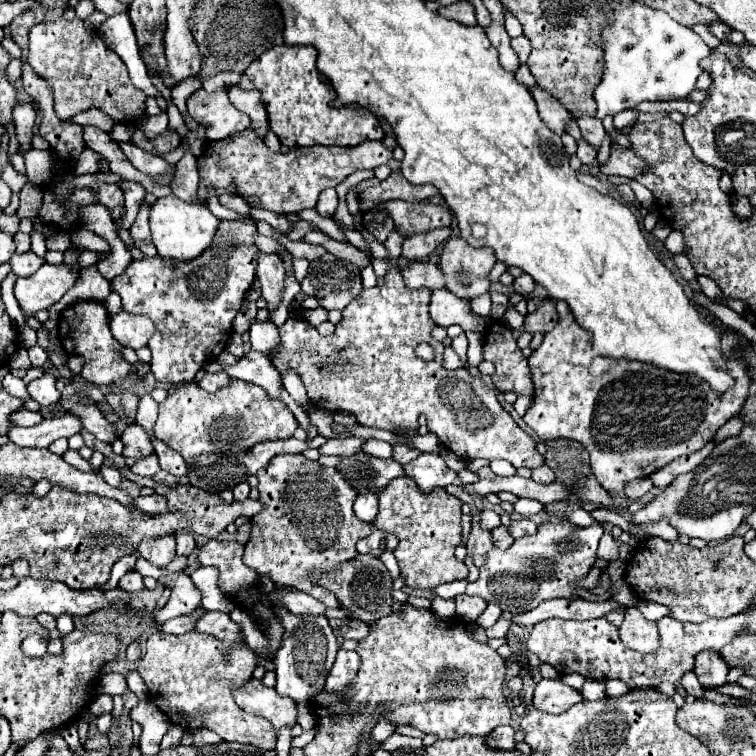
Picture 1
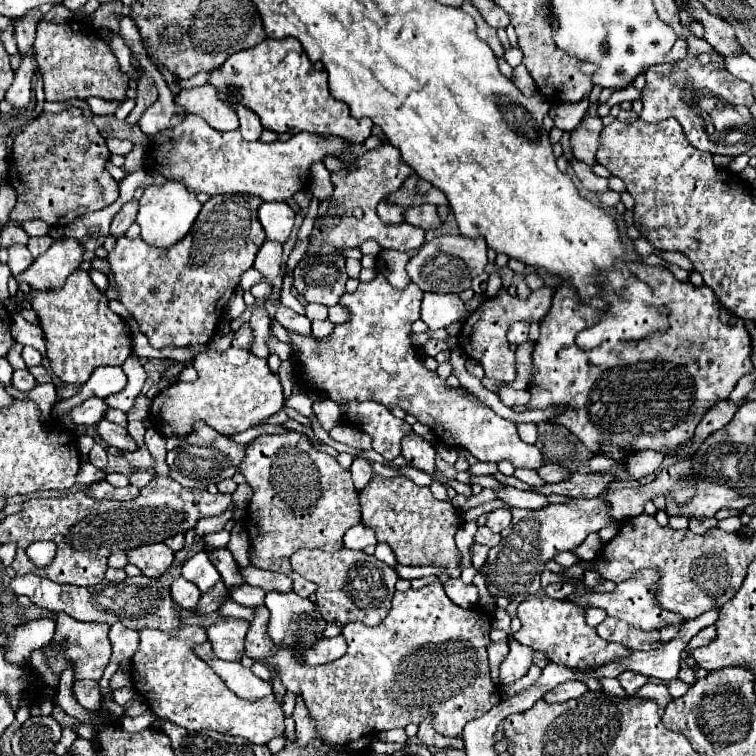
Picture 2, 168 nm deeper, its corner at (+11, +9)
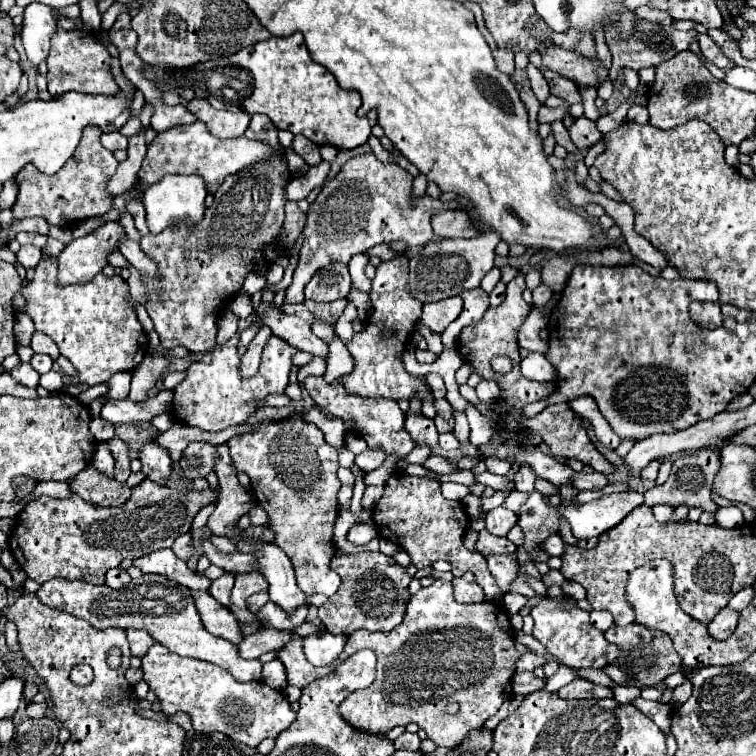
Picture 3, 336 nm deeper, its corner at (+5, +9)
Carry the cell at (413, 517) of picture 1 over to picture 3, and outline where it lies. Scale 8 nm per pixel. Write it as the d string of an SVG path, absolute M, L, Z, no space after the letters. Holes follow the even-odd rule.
M393 473L385 483L383 497L373 509L373 521L377 525L379 535L403 547L417 569L433 565L439 559L449 561L453 567L461 571L471 571L475 575L477 584L485 593L485 601L502 601L503 594L499 593L485 557L463 547L463 535L469 527L469 515L465 513L459 501L447 501L441 495L441 483L437 479Z

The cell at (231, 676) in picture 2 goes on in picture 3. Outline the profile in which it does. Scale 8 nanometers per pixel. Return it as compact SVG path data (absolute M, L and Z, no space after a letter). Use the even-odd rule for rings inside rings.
M141 575L137 581L133 581L127 589L111 589L107 585L93 585L85 581L67 581L67 579L49 579L41 585L37 591L37 597L53 607L61 609L77 619L85 619L91 623L91 627L103 631L109 627L121 627L121 629L145 629L149 631L161 645L165 645L169 651L193 657L201 661L209 661L213 665L219 665L227 669L237 681L251 681L261 679L261 663L259 659L243 659L237 655L237 645L227 643L225 639L219 639L211 635L193 601L193 595L187 587L161 577L161 575Z

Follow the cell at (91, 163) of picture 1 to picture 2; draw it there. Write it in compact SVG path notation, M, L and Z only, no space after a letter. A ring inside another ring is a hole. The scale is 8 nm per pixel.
M131 199L131 201L127 201L127 203L121 207L121 211L115 215L115 219L113 219L113 223L111 223L111 235L113 235L113 237L125 235L125 231L129 229L129 225L135 221L135 215L137 215L137 201Z

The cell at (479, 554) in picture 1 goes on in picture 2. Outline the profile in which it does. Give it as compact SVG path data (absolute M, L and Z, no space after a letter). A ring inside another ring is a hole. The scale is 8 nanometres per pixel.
M473 543L469 547L469 555L471 555L471 561L473 561L475 569L481 569L481 563L485 563L485 559L487 559L487 551L489 551L489 547L479 545L479 543Z

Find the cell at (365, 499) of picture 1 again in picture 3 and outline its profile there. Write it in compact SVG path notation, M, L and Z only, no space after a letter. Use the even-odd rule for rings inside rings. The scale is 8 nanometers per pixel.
M367 447L361 455L355 457L355 465L361 471L373 471L373 469L377 469L385 461L385 457L387 457L387 453L381 447L377 447L377 449Z

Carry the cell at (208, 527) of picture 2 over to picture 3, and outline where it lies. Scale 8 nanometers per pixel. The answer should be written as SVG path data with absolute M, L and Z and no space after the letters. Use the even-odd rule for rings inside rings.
M223 443L217 447L217 459L215 459L215 473L219 477L219 487L221 487L221 499L215 507L215 511L211 513L207 527L211 529L211 533L215 535L227 535L231 539L235 539L237 543L237 551L241 553L253 553L255 547L249 545L247 541L239 539L233 529L231 523L239 521L241 515L249 513L255 503L253 503L253 495L249 489L241 487L237 481L237 469L231 461L229 455L229 445Z

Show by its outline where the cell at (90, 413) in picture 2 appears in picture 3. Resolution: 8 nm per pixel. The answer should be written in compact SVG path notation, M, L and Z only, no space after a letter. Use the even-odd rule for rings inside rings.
M161 390L157 397L147 399L143 403L131 401L131 399L109 399L101 407L101 417L111 423L151 423L153 417L166 413L170 410L173 399L173 392L170 390Z

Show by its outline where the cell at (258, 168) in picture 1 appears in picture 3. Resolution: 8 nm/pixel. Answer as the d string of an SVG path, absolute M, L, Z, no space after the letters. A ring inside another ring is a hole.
M203 121L191 123L191 125L179 125L173 129L167 129L159 133L149 145L147 145L147 157L143 161L143 167L137 175L137 183L141 185L153 185L165 175L183 173L183 175L201 175L207 183L207 191L215 193L217 187L223 183L223 179L235 171L243 171L243 167L249 167L251 163L265 161L273 155L271 147L265 143L249 141L247 137L239 139L219 139L211 135Z

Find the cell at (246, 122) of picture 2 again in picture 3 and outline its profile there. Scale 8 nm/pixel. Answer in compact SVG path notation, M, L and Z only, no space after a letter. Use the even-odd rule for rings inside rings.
M253 115L249 129L245 131L247 139L261 141L273 149L273 157L267 161L261 161L255 165L257 171L241 171L235 175L229 175L221 187L215 191L213 205L205 209L205 215L195 225L175 225L167 231L161 231L159 235L145 235L141 241L141 249L155 259L159 265L159 273L155 277L143 277L147 285L147 297L145 309L149 317L153 319L155 331L159 333L161 345L165 349L173 349L177 345L189 349L191 353L209 353L215 347L215 335L217 335L217 319L223 311L223 305L227 305L227 297L231 297L237 289L241 289L247 273L253 269L251 263L241 259L241 251L245 247L261 247L263 243L275 241L277 233L283 227L285 217L285 187L291 181L291 175L287 171L287 163L283 157L283 147L277 141L277 129L267 119L267 115Z

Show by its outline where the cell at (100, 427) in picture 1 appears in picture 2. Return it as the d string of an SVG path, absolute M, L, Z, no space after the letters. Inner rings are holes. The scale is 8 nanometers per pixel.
M101 419L99 423L95 423L95 431L99 433L99 437L103 441L107 441L109 445L113 445L117 449L123 449L123 451L135 451L137 449L135 441L127 435L127 429L117 425L117 423Z

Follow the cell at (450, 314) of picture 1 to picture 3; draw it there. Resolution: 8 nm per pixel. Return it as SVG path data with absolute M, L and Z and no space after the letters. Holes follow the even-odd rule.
M447 297L447 299L443 299L443 301L427 303L427 305L423 305L421 323L423 323L431 333L441 335L441 333L447 329L447 325L459 317L461 309L463 309L461 297Z

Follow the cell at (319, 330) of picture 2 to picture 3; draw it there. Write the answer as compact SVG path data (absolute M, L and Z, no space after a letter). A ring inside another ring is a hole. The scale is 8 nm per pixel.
M335 337L335 341L329 343L329 359L327 359L325 379L335 381L337 377L347 375L351 371L353 371L353 357L347 351L347 347L339 341L339 337Z

